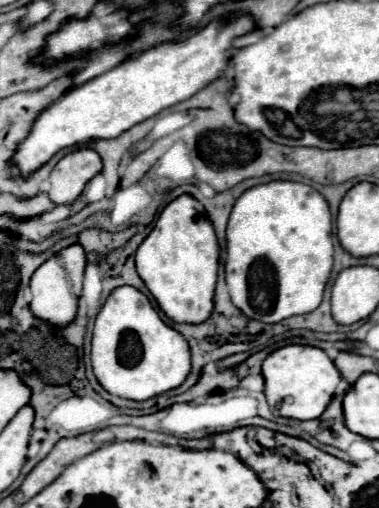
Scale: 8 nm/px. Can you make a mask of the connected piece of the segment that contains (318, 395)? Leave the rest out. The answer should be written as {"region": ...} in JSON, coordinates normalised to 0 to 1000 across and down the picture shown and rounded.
{"region":[[[792,677],[749,681],[718,693],[691,717],[691,740],[702,752],[697,776],[718,815],[776,827],[844,823],[860,799],[871,795],[892,752],[902,748],[897,732],[887,728],[881,713],[865,705],[855,689],[828,681],[792,681]]]}

